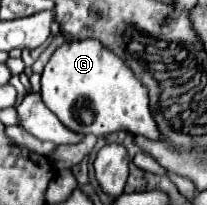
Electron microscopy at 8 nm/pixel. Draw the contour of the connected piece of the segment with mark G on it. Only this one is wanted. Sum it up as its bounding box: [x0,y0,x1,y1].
[41,40,159,140]

